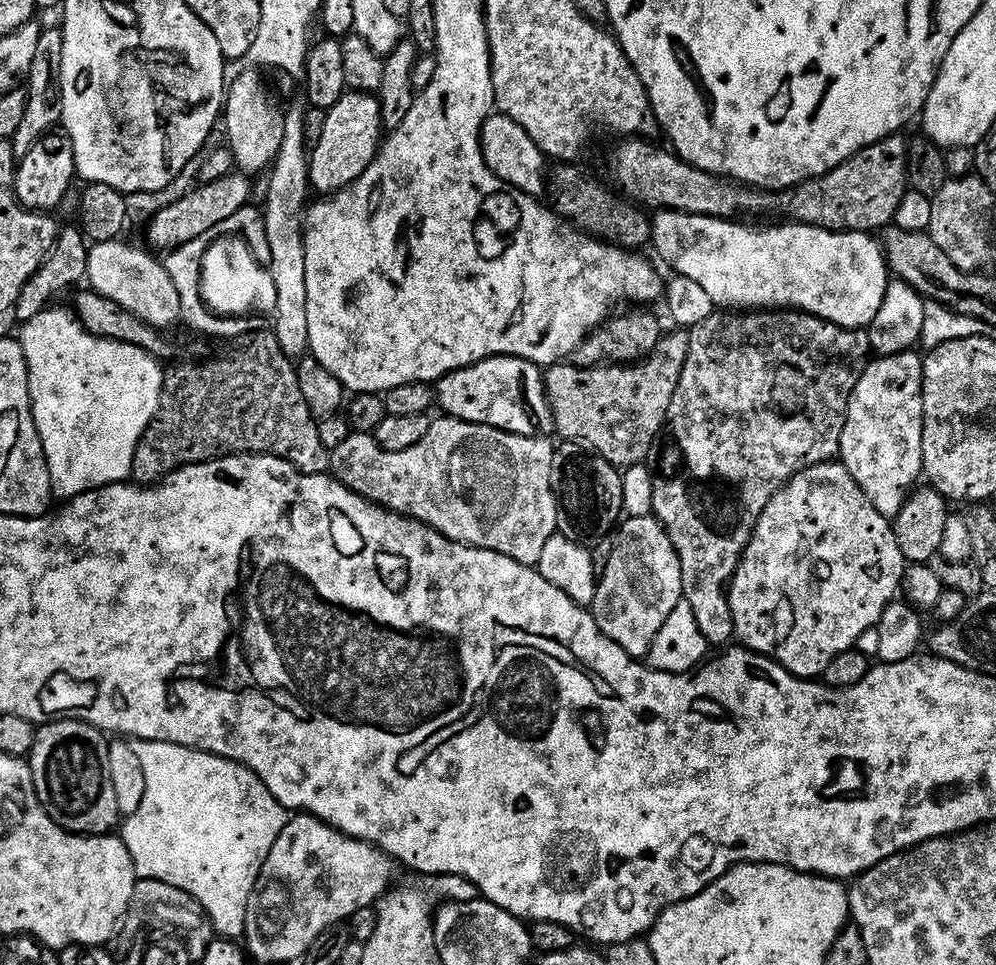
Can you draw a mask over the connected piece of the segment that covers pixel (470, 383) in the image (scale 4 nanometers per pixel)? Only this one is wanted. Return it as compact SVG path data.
M492 356L454 372L445 372L434 384L434 400L445 417L485 424L519 436L548 438L556 432L556 420L544 391L541 365L517 356Z

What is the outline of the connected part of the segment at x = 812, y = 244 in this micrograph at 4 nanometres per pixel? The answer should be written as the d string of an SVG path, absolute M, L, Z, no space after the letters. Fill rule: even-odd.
M660 210L655 213L652 220L652 244L656 252L669 264L675 275L685 276L693 282L698 282L706 294L717 305L728 310L799 310L809 312L811 316L822 318L826 322L836 324L840 328L851 328L853 330L864 330L869 327L872 320L882 309L883 299L886 298L887 288L890 283L890 269L888 257L884 255L881 241L875 235L867 232L832 232L829 228L816 228L812 224L798 224L795 222L784 222L781 228L747 228L747 223L731 224L731 219L719 216L691 216L688 212L669 212Z

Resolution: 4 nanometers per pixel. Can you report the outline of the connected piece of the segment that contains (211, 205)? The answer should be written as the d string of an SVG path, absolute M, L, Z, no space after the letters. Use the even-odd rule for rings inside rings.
M233 174L213 184L200 184L197 192L192 192L189 196L166 205L153 218L152 225L148 228L148 240L153 244L151 247L166 248L165 250L180 248L183 244L190 243L205 234L206 230L213 229L218 222L230 218L232 214L239 212L240 208L249 207L248 195L251 194L252 188L248 182L250 180L247 175Z

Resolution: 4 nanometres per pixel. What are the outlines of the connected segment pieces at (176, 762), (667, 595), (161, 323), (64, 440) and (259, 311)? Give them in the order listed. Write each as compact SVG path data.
M136 740L132 744L132 749L134 754L138 754L138 762L142 762L142 770L146 774L146 794L142 798L142 806L138 806L138 810L134 810L134 814L123 821L122 839L132 859L132 865L136 867L137 877L142 880L166 882L170 886L190 894L200 903L200 907L204 909L210 924L212 920L213 926L220 931L217 933L221 937L233 942L239 941L243 937L246 926L248 897L256 888L260 872L264 869L264 863L270 850L274 850L274 842L278 842L278 834L282 834L283 828L289 822L289 809L283 808L279 801L274 798L274 794L270 794L268 787L244 764L236 764L233 760L227 760L209 752L199 752L193 748L183 748L177 744L154 742L153 740Z
M655 515L646 517L627 517L612 538L612 559L608 561L603 574L597 581L594 600L590 605L595 624L611 641L622 646L636 659L647 657L654 638L662 630L670 614L683 601L682 568L678 554L671 542L665 525L655 520Z
M115 240L105 244L93 243L89 247L87 283L106 298L118 302L128 311L132 311L150 327L166 330L171 324L181 323L178 290L171 281L165 265L151 256L151 251L143 252L140 248L131 248Z
M49 307L24 322L18 332L28 363L32 408L80 404L80 420L68 420L68 412L32 412L35 435L40 436L38 444L52 479L52 495L60 502L131 477L141 429L156 408L157 391L164 389L165 377L155 356L121 340L95 336L68 312Z
M239 228L226 230L226 236L210 241L202 258L201 300L213 313L221 316L275 315L277 292L269 271L259 264Z

